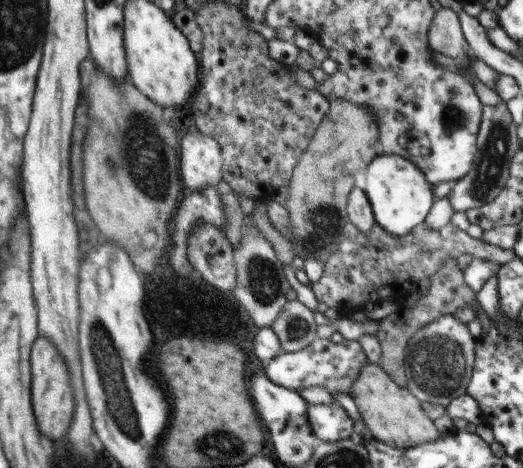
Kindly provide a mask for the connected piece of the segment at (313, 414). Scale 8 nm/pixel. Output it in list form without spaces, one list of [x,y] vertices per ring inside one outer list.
[[[309,404],[308,422],[321,442],[333,443],[350,439],[354,422],[338,404]]]

